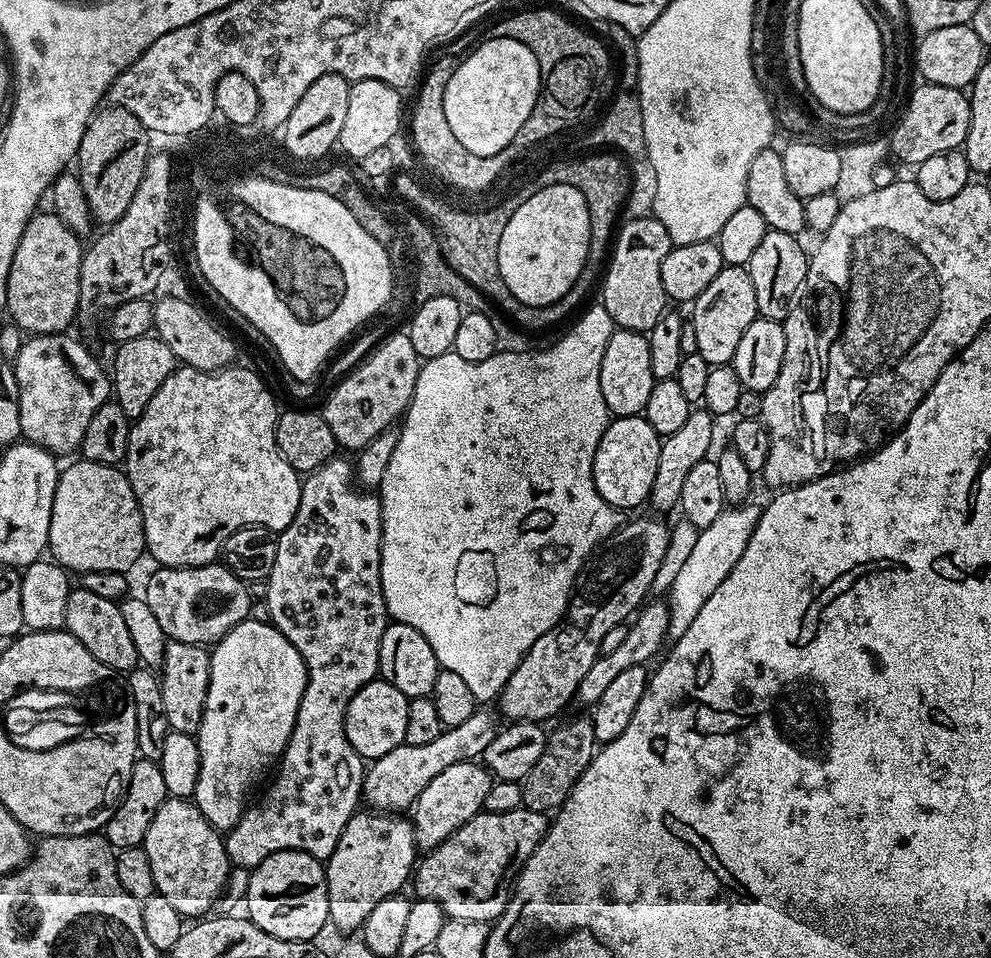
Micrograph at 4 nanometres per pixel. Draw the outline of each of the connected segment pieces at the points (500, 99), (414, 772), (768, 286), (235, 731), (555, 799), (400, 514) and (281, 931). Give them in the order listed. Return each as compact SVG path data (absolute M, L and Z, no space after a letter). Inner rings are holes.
M506 37L481 40L481 44L468 57L465 55L461 59L450 82L446 82L444 109L446 122L450 122L450 130L454 130L454 138L458 138L458 142L462 142L462 146L466 146L471 153L486 156L498 154L498 150L514 142L514 136L523 123L531 118L532 112L537 111L542 85L540 64L531 50L521 42Z
M477 707L476 713L466 718L466 722L453 728L445 728L442 735L434 738L434 742L426 742L426 746L410 746L403 743L390 750L390 754L382 754L382 758L371 761L364 773L362 793L366 804L368 800L367 807L384 814L403 813L411 809L418 794L422 794L422 790L426 790L426 786L430 786L430 781L438 778L442 770L447 770L449 766L454 766L458 762L479 761L486 746L490 745L498 731L497 713L492 713L488 708L491 707Z
M771 230L762 238L758 250L754 250L754 258L747 264L750 282L754 282L754 298L757 313L766 320L783 322L793 310L794 301L801 295L806 274L808 273L809 253L804 253L801 241L785 232Z
M249 618L236 624L223 636L221 640L217 640L211 649L212 665L210 666L210 686L206 690L206 702L204 703L204 712L200 716L200 725L196 731L196 745L198 746L198 754L200 755L200 769L198 770L198 786L194 803L196 809L204 815L206 822L210 822L210 826L214 826L217 832L226 834L234 825L240 821L245 808L250 803L248 791L251 790L252 784L256 784L264 776L264 771L275 769L281 756L284 755L286 746L290 742L290 734L294 730L294 722L298 714L298 706L302 702L302 694L308 685L308 671L306 670L306 662L302 662L302 654L298 654L298 650L294 650L294 646L288 639L282 635L275 626L267 619L255 620Z
M591 719L568 720L557 732L549 731L545 752L522 781L523 807L545 814L552 814L563 808L566 798L574 790L578 778L582 778L586 766L590 766L597 751L598 741Z
M596 302L553 348L544 348L541 352L497 351L496 355L482 362L466 362L466 358L458 358L456 352L450 351L438 358L423 361L420 365L412 400L402 417L404 428L399 429L398 446L394 446L390 466L386 466L386 474L382 474L378 489L384 519L380 547L382 594L389 617L395 623L414 626L414 630L418 630L418 634L430 642L430 650L434 650L441 668L459 674L466 681L466 686L470 686L477 702L495 701L530 646L534 646L539 636L555 628L564 619L568 601L574 595L580 567L608 537L615 534L622 523L621 513L608 505L602 494L598 494L592 473L594 454L598 450L598 442L602 442L602 434L608 429L610 419L606 398L602 398L600 363L602 354L606 354L606 342L612 337L613 331L610 314L606 314L603 303Z
M282 850L270 854L266 862L251 869L248 880L248 912L247 919L252 920L266 934L274 934L274 938L283 940L315 941L316 935L323 930L328 919L328 873L321 861L315 860L310 854L298 850Z

